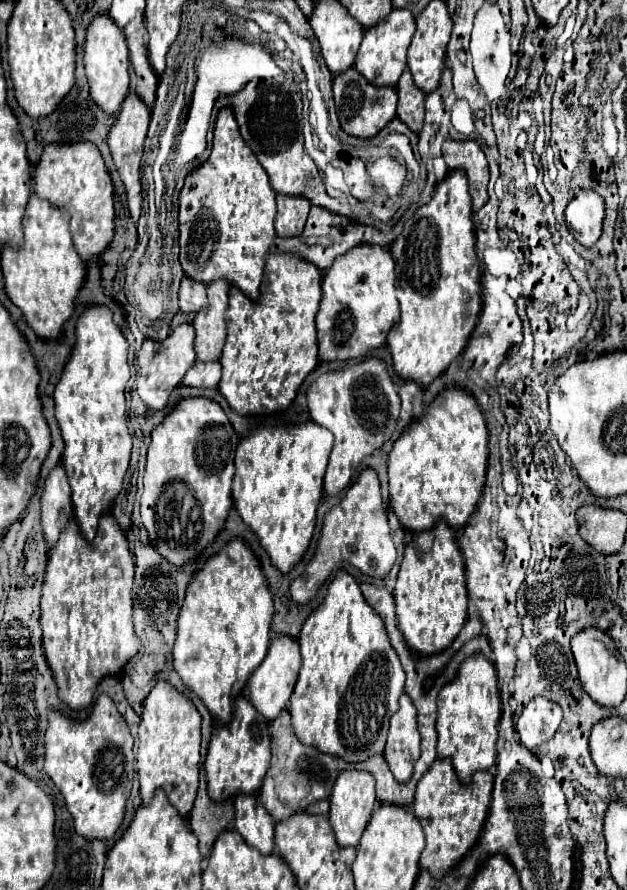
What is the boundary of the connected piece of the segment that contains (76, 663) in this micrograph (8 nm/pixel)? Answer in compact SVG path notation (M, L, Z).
M103 513L99 519L99 527L97 527L97 535L93 541L87 541L79 529L79 525L75 523L75 519L69 519L67 527L61 531L59 541L55 543L55 547L49 551L49 559L47 559L47 569L45 569L45 583L43 583L43 597L41 597L41 627L43 627L43 649L45 649L45 657L47 663L53 671L53 677L59 685L59 697L73 709L81 709L87 707L91 703L93 697L93 689L99 683L101 677L105 675L115 675L123 669L123 665L139 651L139 641L133 633L133 601L131 601L131 587L133 587L133 573L135 573L135 561L133 561L133 553L129 549L129 541L123 533L123 529L119 527L119 523L115 521L115 517L111 513Z

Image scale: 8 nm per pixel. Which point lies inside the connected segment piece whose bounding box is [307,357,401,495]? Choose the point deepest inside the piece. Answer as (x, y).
(359, 404)

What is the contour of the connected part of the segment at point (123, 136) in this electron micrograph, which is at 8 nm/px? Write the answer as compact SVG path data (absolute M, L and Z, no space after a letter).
M133 91L127 93L119 113L115 115L115 123L111 125L109 129L109 137L107 137L107 145L109 145L109 151L111 151L111 157L115 161L115 167L117 167L117 173L125 185L125 191L127 191L127 205L129 205L129 211L131 211L131 217L133 221L137 223L139 215L141 215L141 179L139 179L139 163L141 163L141 153L143 153L143 141L145 141L145 135L147 135L147 125L149 125L149 107L141 101L141 97Z

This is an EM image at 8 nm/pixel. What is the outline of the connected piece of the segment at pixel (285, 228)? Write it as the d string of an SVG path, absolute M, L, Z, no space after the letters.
M277 193L277 207L279 207L277 219L275 219L277 235L289 237L289 235L301 233L301 229L305 227L311 203L305 197L287 197Z

